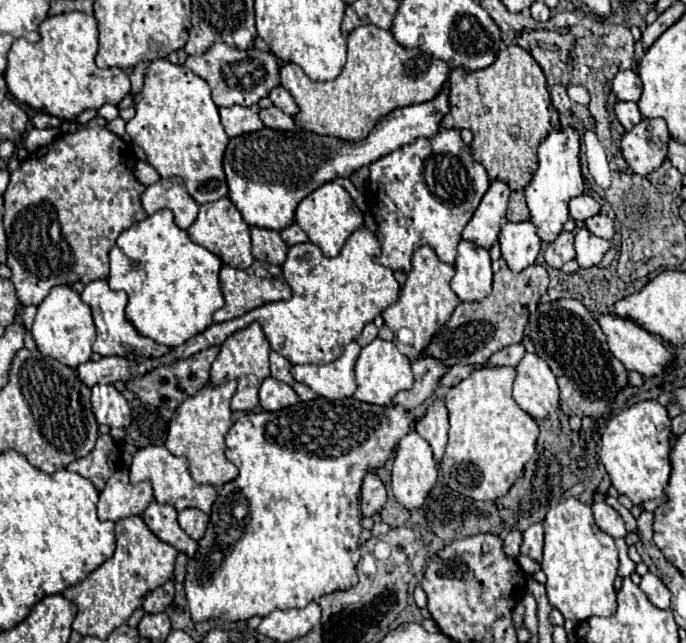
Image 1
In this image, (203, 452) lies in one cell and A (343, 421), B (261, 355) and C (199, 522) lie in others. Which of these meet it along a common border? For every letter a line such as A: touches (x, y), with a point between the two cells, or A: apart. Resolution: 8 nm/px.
A: touches (229, 459)
B: touches (233, 394)
C: apart

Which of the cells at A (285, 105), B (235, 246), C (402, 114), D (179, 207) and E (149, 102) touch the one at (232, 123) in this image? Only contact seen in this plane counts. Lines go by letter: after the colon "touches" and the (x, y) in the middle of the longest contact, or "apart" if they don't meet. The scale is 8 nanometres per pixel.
A: apart
B: apart
C: touches (247, 132)
D: apart
E: touches (221, 123)

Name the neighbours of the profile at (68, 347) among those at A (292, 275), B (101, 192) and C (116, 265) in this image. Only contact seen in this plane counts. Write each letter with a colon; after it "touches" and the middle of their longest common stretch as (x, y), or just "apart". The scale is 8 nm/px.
A: touches (81, 363)
B: touches (50, 291)
C: apart

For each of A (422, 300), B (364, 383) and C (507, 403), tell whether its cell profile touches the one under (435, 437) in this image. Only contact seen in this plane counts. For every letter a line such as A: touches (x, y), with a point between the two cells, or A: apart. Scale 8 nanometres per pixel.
A: apart
B: apart
C: touches (447, 432)

